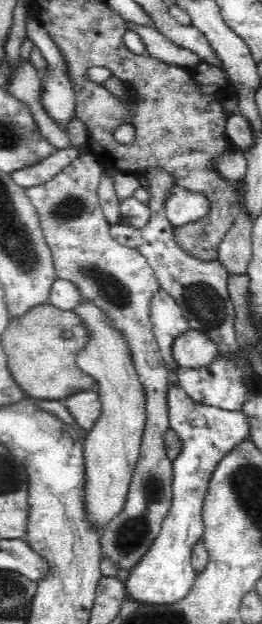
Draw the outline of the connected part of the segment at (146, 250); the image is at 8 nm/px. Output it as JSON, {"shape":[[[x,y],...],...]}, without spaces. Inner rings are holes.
{"shape":[[[149,168],[142,174],[150,183],[147,207],[150,210],[150,221],[147,227],[137,229],[128,225],[113,225],[110,234],[113,239],[146,257],[149,265],[156,273],[160,287],[162,287],[177,302],[190,329],[202,331],[218,347],[221,356],[224,353],[237,351],[237,337],[235,336],[235,309],[227,292],[227,272],[217,260],[203,262],[177,246],[173,238],[173,227],[166,217],[163,203],[169,187],[173,185],[173,176],[163,168]]]}

